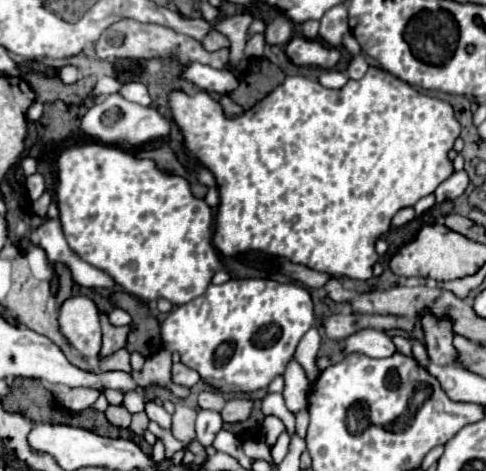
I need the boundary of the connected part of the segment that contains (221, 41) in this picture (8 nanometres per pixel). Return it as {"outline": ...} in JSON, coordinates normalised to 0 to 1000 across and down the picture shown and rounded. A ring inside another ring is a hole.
{"outline":[[[432,68],[428,81],[416,89],[416,98],[420,98],[424,106],[453,106],[453,102],[473,98],[473,89],[469,89],[465,76],[457,76],[457,72],[449,72],[449,68]]]}

